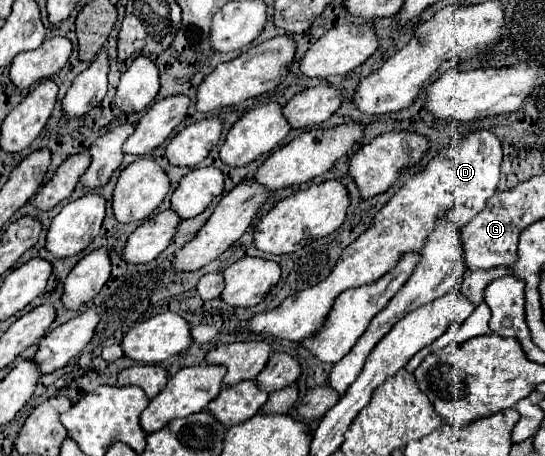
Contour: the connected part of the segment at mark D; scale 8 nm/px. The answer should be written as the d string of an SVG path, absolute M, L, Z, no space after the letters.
M481 130L469 134L457 146L447 146L441 151L425 166L423 172L409 178L403 188L397 190L389 204L377 212L369 230L343 250L343 256L327 280L289 296L275 310L255 314L247 322L249 330L255 334L269 334L295 342L313 338L323 328L323 322L327 320L327 314L331 312L331 306L341 292L351 290L353 286L377 282L377 278L387 274L387 270L391 270L391 266L395 266L395 262L399 262L407 250L423 250L427 234L431 234L435 224L451 210L454 211L459 228L471 222L483 210L483 206L487 206L487 200L497 190L503 156L501 144L489 130Z

